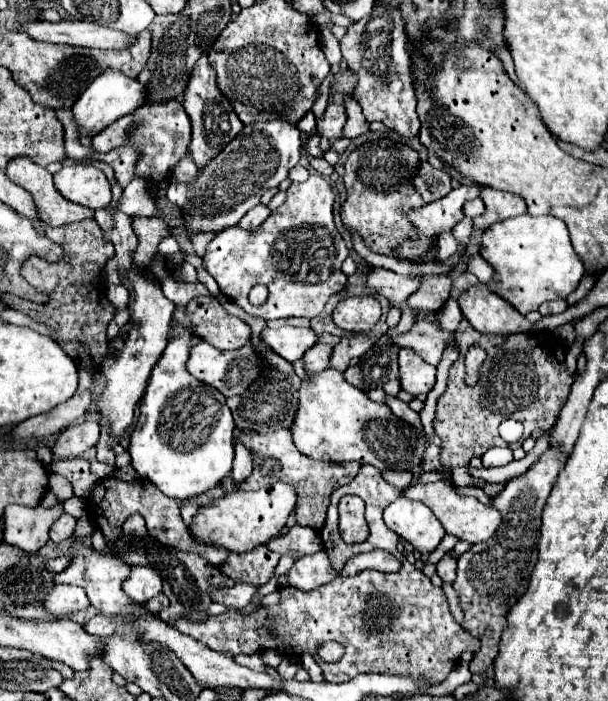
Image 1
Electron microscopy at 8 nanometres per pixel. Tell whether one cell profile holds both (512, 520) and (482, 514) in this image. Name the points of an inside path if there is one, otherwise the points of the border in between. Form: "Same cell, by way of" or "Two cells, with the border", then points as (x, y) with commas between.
Two cells, with the border (472, 546), (488, 541), (489, 537), (492, 537), (501, 526), (501, 512), (498, 508), (493, 507), (492, 504)

